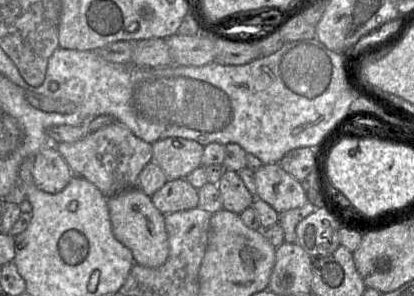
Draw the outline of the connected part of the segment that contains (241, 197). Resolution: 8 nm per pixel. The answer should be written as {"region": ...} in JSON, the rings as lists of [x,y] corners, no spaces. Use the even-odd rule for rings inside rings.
{"region":[[[225,170],[218,183],[223,208],[240,214],[253,205],[256,197],[250,193],[237,171]]]}

